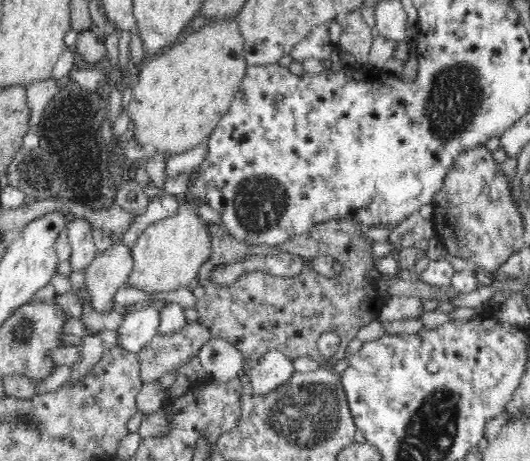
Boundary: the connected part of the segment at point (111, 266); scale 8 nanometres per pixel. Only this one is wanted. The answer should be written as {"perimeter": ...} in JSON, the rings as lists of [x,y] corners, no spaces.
{"perimeter":[[[122,242],[113,246],[110,250],[99,252],[84,272],[85,310],[93,310],[101,314],[113,312],[115,306],[117,306],[114,301],[115,293],[123,284],[128,284],[133,264],[130,248],[124,246]]]}

